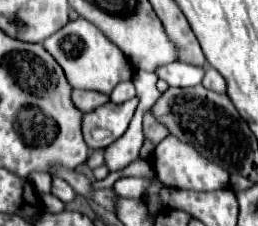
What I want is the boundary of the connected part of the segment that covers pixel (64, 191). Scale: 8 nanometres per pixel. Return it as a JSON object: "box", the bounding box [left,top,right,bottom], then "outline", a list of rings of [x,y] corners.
{"box":[53,177,75,203],"outline":[[[59,177],[53,179],[53,195],[59,197],[63,203],[71,203],[75,199],[75,191],[71,189],[71,185],[67,185],[67,181]]]}

